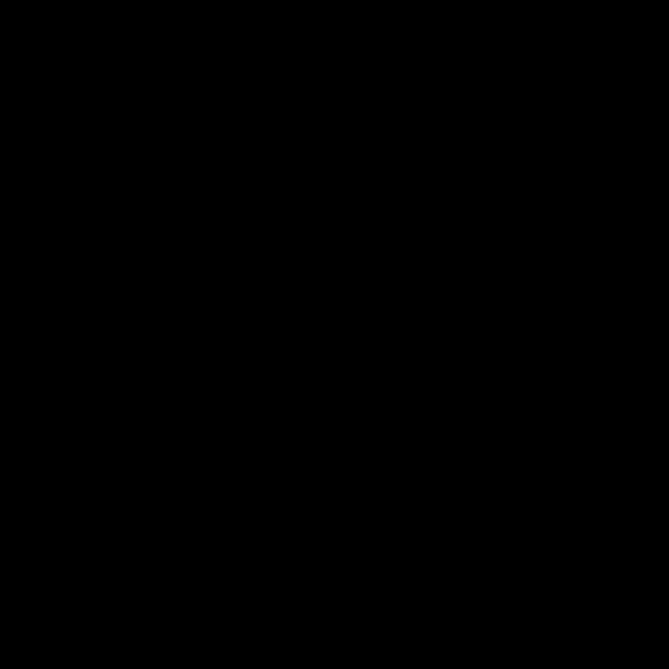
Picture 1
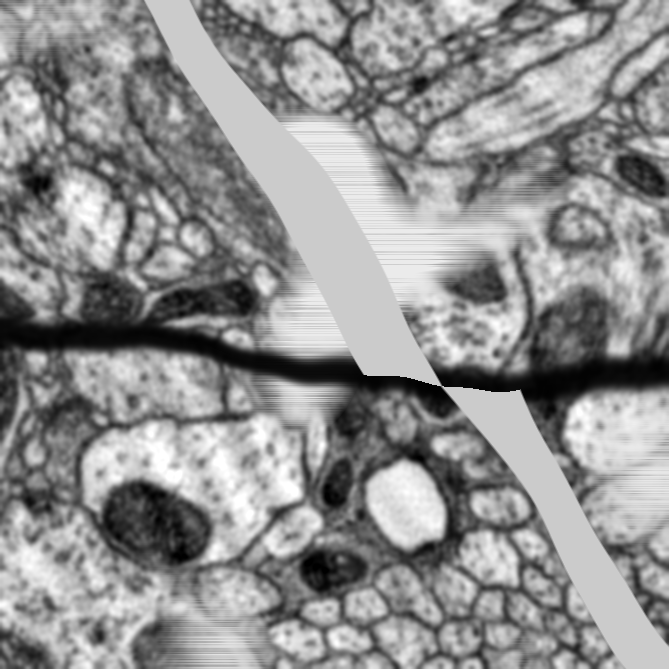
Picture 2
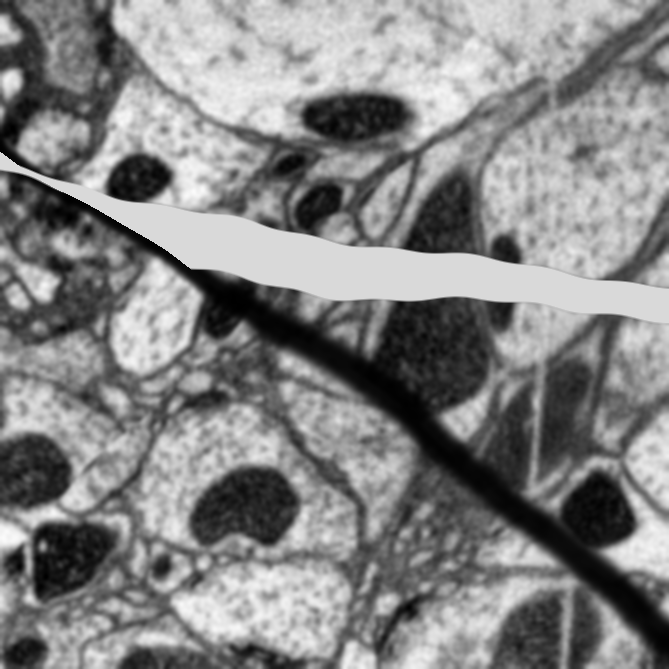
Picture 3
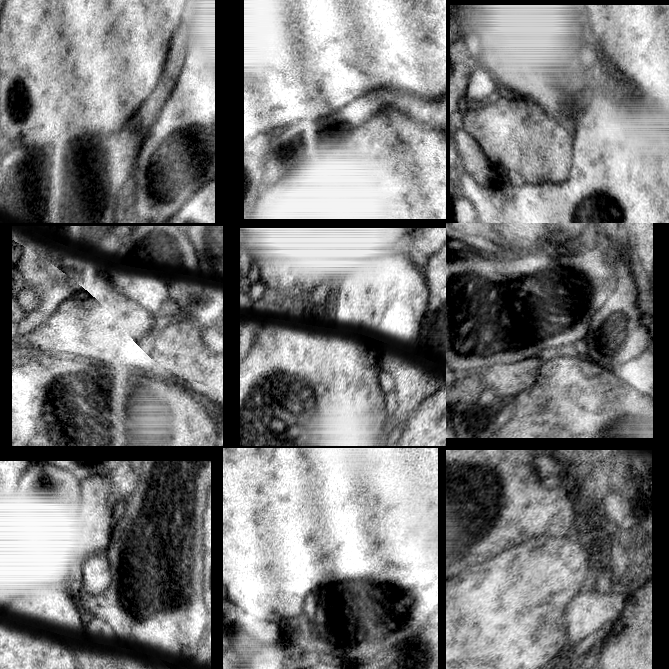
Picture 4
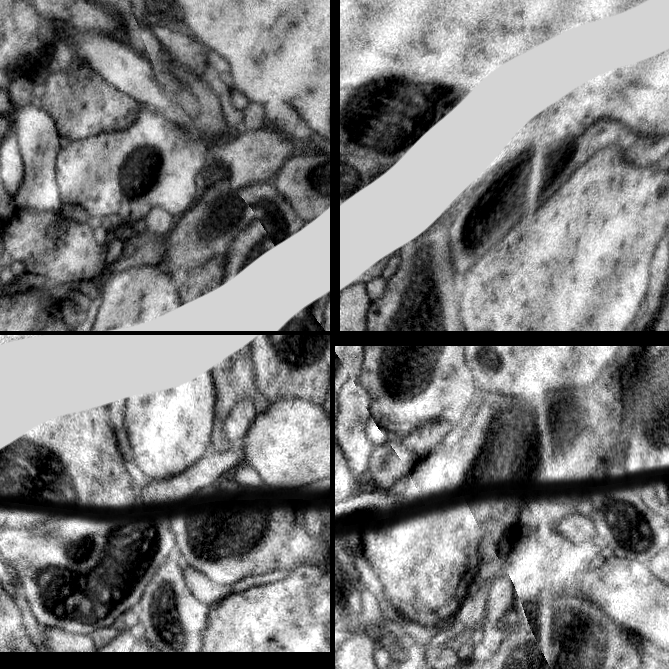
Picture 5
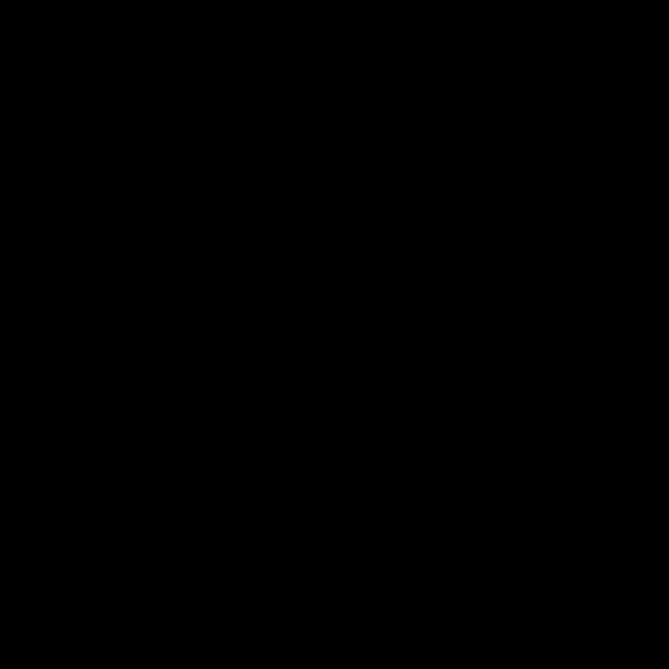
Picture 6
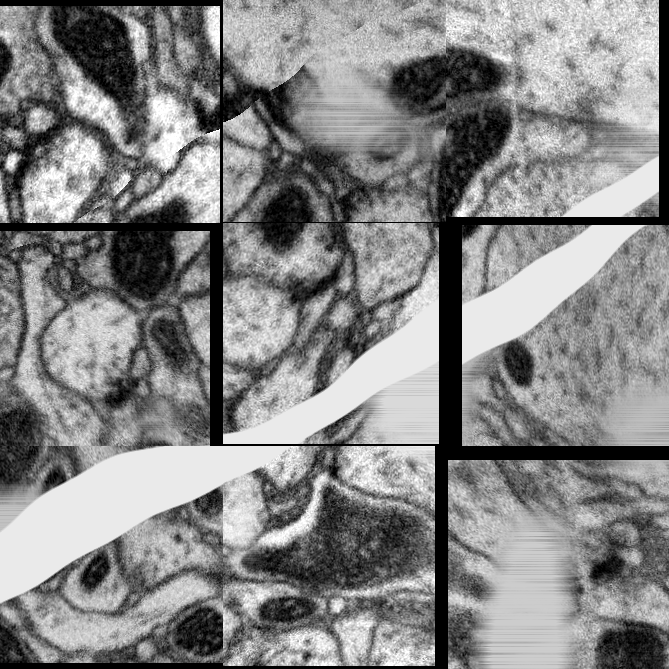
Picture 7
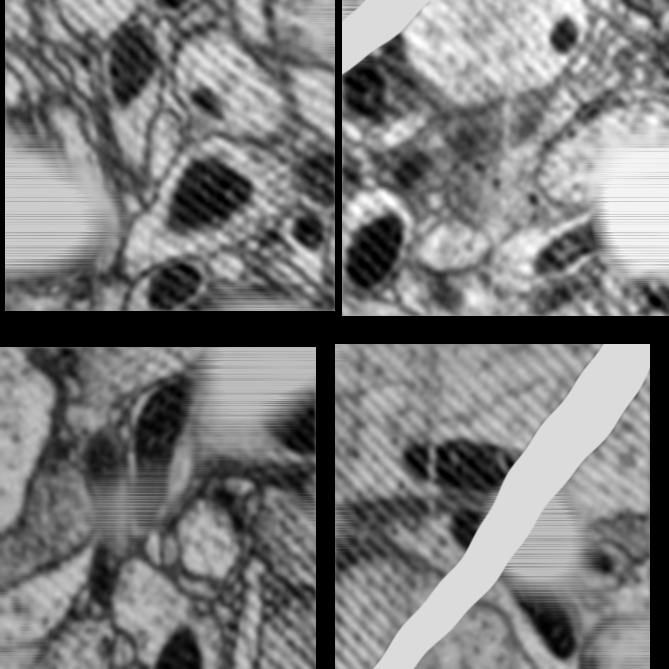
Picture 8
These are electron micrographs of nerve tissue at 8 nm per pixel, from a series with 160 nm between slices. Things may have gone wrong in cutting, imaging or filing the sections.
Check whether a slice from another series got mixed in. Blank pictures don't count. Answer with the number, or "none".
2

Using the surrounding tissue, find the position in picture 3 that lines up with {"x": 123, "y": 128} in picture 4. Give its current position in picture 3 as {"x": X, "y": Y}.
{"x": 607, "y": 358}

